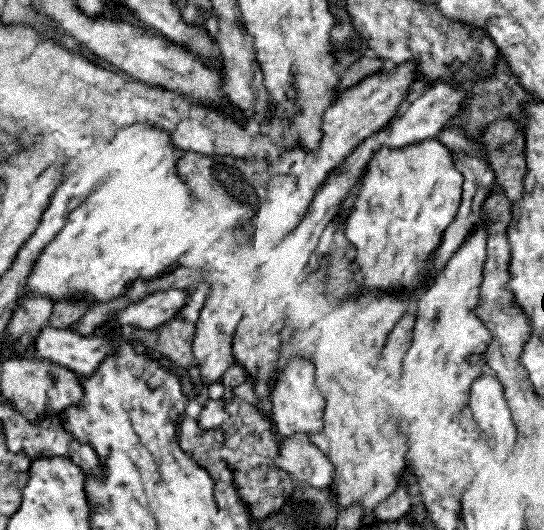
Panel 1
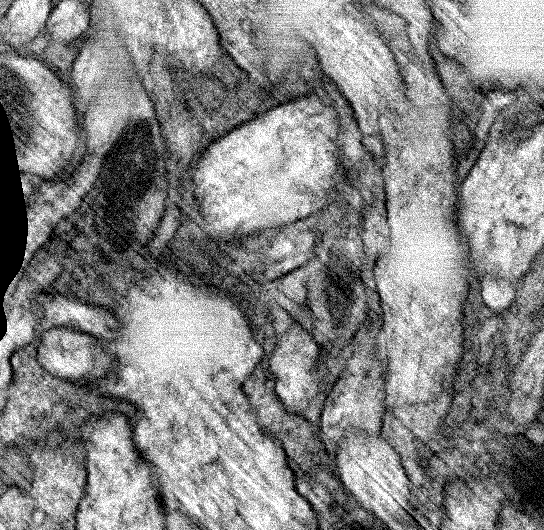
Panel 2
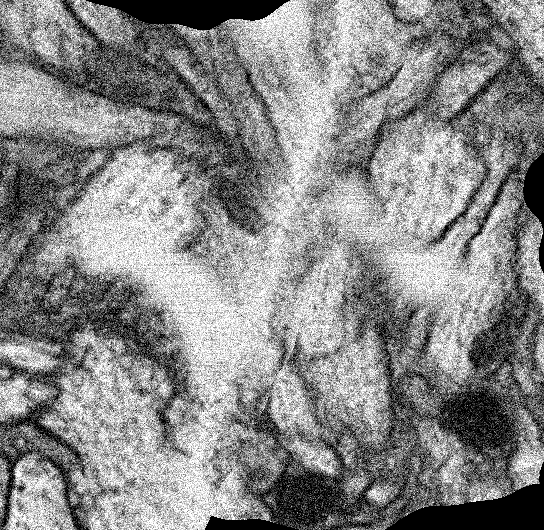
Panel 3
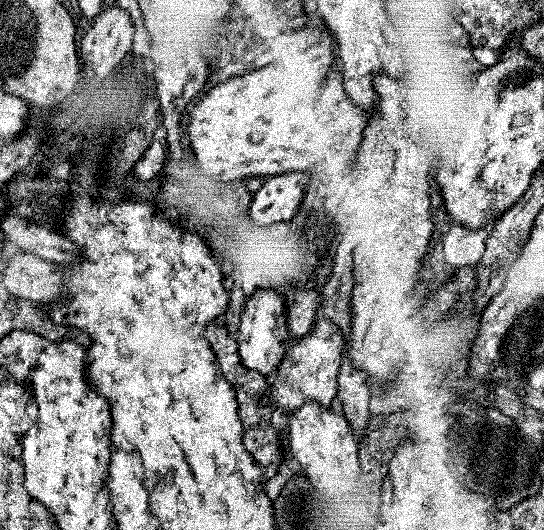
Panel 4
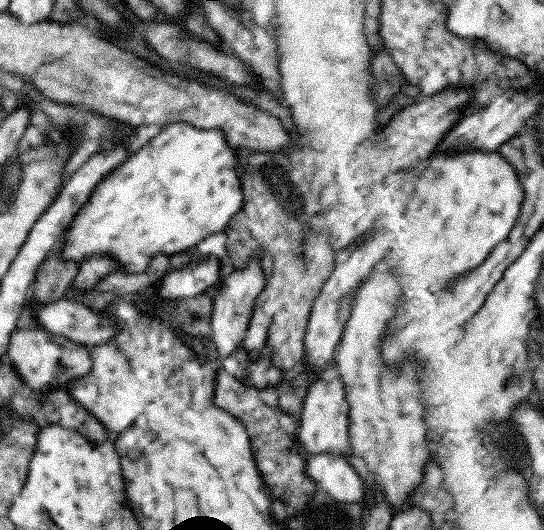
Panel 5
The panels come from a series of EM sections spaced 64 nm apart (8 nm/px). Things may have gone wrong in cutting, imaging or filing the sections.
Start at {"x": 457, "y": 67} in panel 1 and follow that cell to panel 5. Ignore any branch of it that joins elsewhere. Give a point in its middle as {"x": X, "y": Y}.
{"x": 412, "y": 24}

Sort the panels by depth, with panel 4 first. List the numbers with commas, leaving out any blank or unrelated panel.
4, 2, 3, 5, 1

